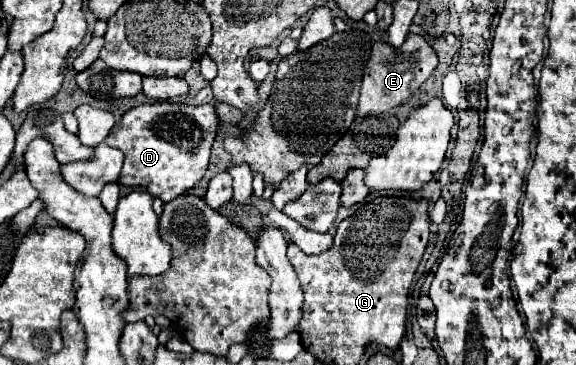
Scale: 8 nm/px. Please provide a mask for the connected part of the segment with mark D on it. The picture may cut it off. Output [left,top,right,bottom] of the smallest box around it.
[104,102,218,202]

